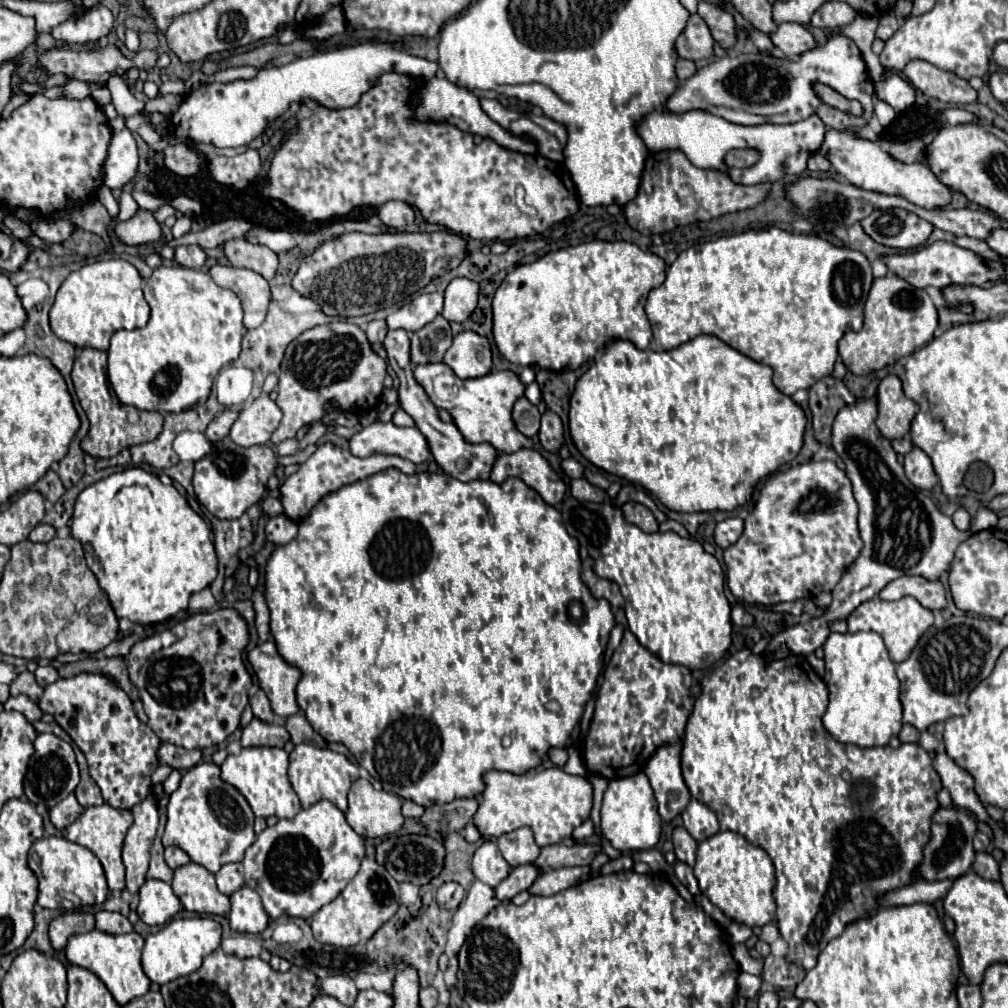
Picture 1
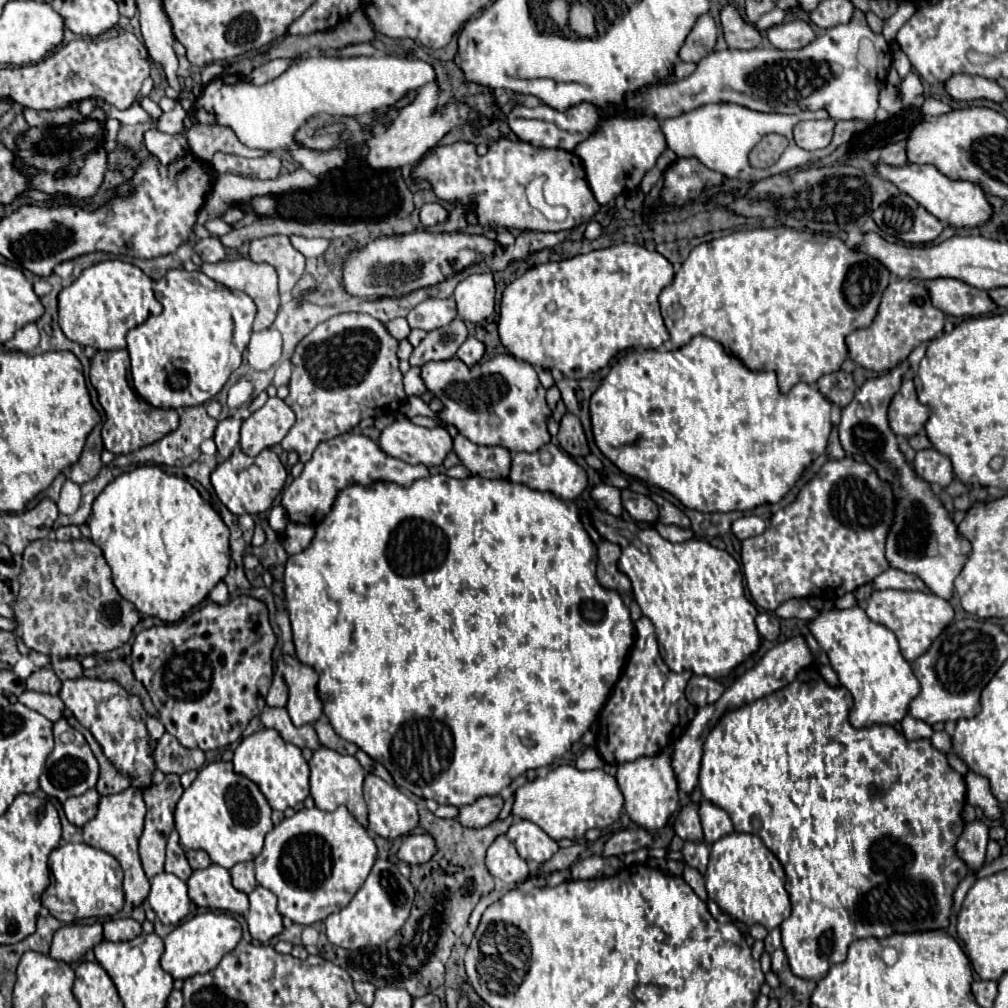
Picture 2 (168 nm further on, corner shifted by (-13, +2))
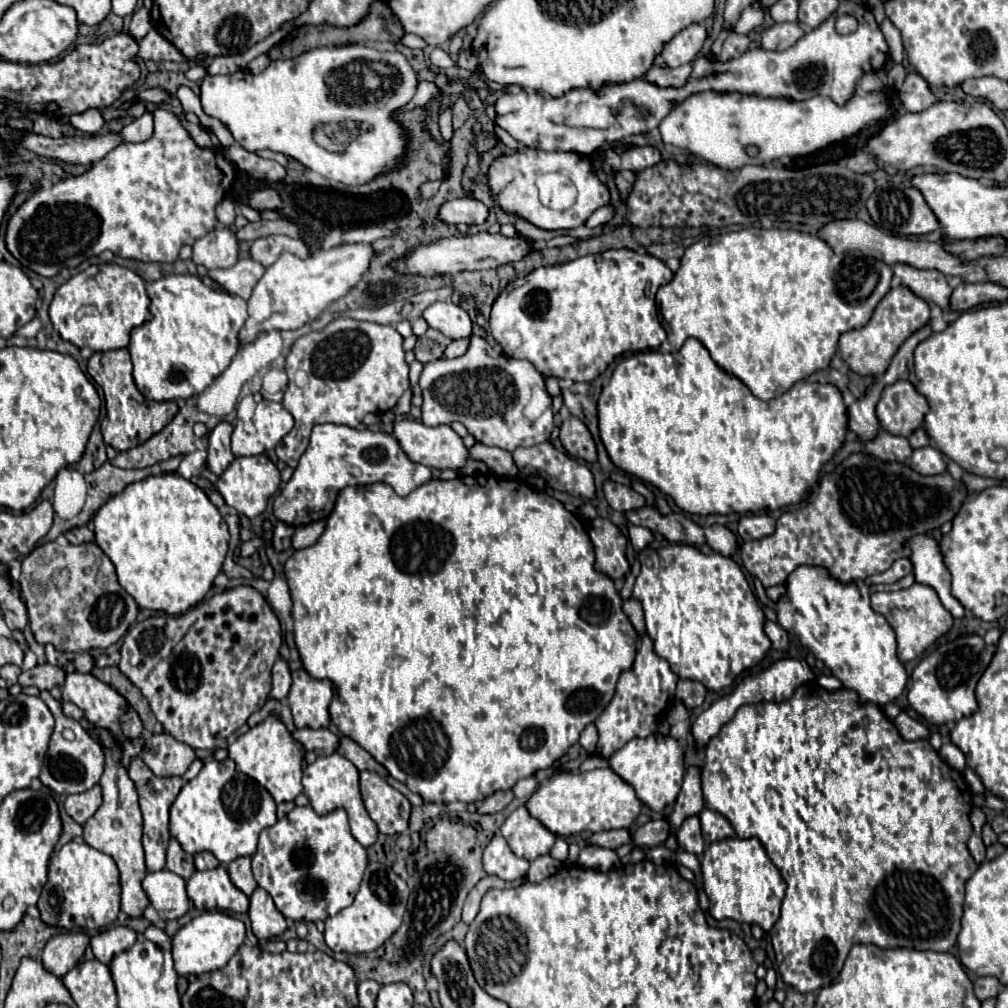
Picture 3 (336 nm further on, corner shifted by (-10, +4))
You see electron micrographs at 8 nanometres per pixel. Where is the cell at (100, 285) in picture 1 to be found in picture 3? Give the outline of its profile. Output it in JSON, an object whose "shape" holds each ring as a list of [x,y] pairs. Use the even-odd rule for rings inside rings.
{"shape":[[[99,264],[99,266],[89,266],[87,270],[75,274],[63,286],[59,286],[59,290],[53,296],[49,316],[63,340],[67,340],[79,348],[87,346],[93,352],[107,352],[107,350],[115,350],[115,348],[125,348],[129,344],[131,330],[152,318],[149,304],[150,299],[145,292],[145,282],[139,274],[135,274],[133,270],[123,268],[119,264]]]}

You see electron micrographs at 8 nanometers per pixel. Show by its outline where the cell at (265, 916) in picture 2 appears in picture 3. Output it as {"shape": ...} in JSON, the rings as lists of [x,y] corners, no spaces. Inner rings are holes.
{"shape":[[[257,888],[251,894],[247,914],[251,918],[251,930],[259,940],[281,936],[287,930],[283,914],[275,908],[273,898],[263,888]]]}

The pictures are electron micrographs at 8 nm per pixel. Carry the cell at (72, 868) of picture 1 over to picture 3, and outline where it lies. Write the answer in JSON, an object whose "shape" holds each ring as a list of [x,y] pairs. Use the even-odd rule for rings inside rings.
{"shape":[[[67,842],[61,850],[53,852],[49,860],[49,880],[39,896],[37,908],[41,920],[49,926],[61,928],[101,928],[111,924],[119,914],[119,870],[109,854],[91,848],[85,842]]]}

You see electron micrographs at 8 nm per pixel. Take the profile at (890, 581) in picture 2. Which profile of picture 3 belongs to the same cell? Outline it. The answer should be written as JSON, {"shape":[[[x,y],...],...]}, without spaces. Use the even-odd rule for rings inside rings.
{"shape":[[[899,558],[899,560],[893,562],[893,566],[891,566],[889,570],[885,570],[885,572],[881,572],[881,574],[869,576],[869,578],[867,578],[867,584],[895,584],[895,582],[899,582],[901,578],[909,576],[911,570],[913,570],[911,562],[909,562],[907,558]]]}

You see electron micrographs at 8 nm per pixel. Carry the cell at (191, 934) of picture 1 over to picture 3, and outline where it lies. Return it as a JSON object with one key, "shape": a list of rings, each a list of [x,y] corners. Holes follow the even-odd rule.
{"shape":[[[205,912],[197,918],[193,918],[189,924],[179,928],[179,932],[171,938],[171,952],[175,962],[175,972],[179,976],[189,974],[203,974],[223,968],[229,958],[237,952],[237,948],[245,940],[245,924],[233,916],[227,916],[223,912]]]}

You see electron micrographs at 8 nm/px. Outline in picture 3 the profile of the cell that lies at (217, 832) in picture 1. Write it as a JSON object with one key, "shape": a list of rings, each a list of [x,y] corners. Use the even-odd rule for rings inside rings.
{"shape":[[[225,758],[223,762],[217,762],[217,760],[207,762],[201,768],[201,772],[197,774],[197,778],[189,780],[181,788],[177,800],[171,806],[171,836],[179,840],[181,848],[185,852],[189,852],[189,854],[197,854],[197,852],[207,850],[221,864],[229,864],[231,860],[241,858],[241,856],[253,856],[255,850],[257,850],[259,832],[263,828],[273,826],[275,822],[277,822],[277,816],[275,816],[275,800],[253,778],[237,772],[235,770],[235,762],[229,760],[229,758]]]}

